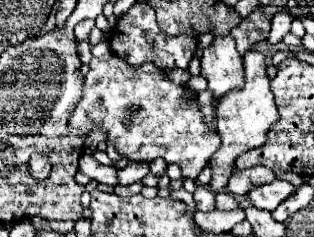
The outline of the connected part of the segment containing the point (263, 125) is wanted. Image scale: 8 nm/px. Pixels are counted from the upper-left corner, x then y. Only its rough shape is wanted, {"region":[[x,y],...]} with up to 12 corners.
{"region":[[244,54],[244,88],[216,104],[212,192],[236,158],[266,142],[278,108],[264,54]]}

